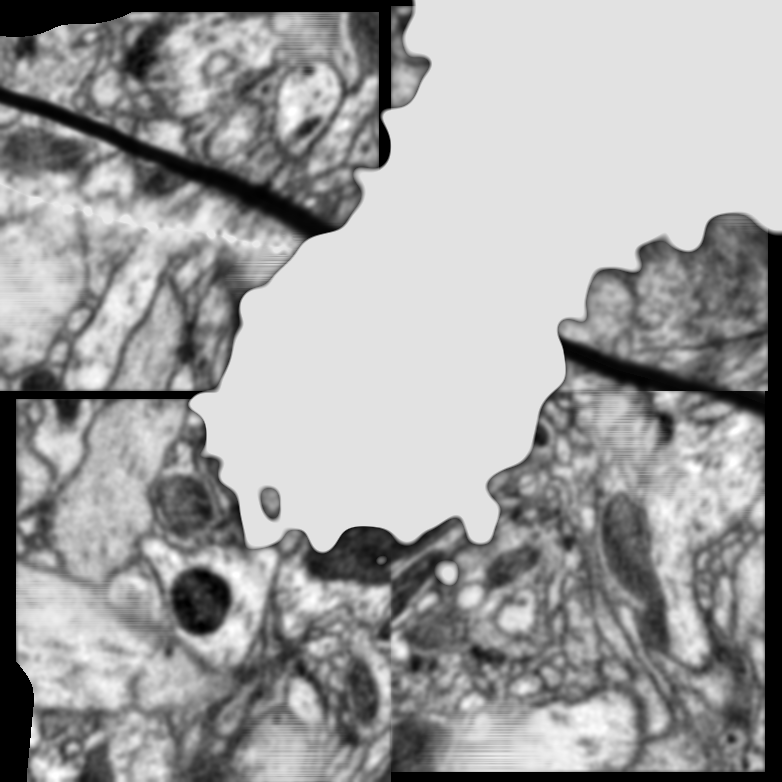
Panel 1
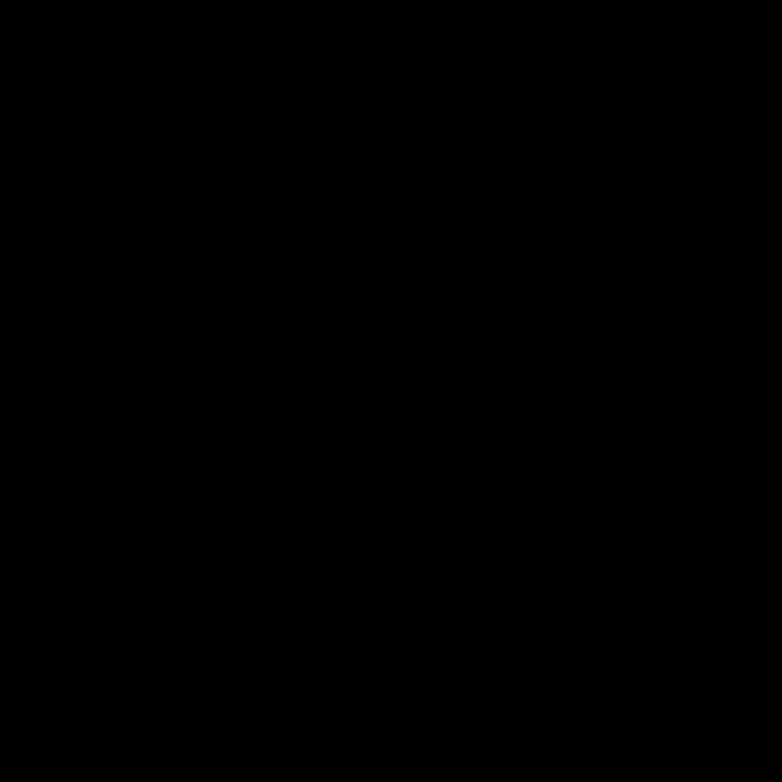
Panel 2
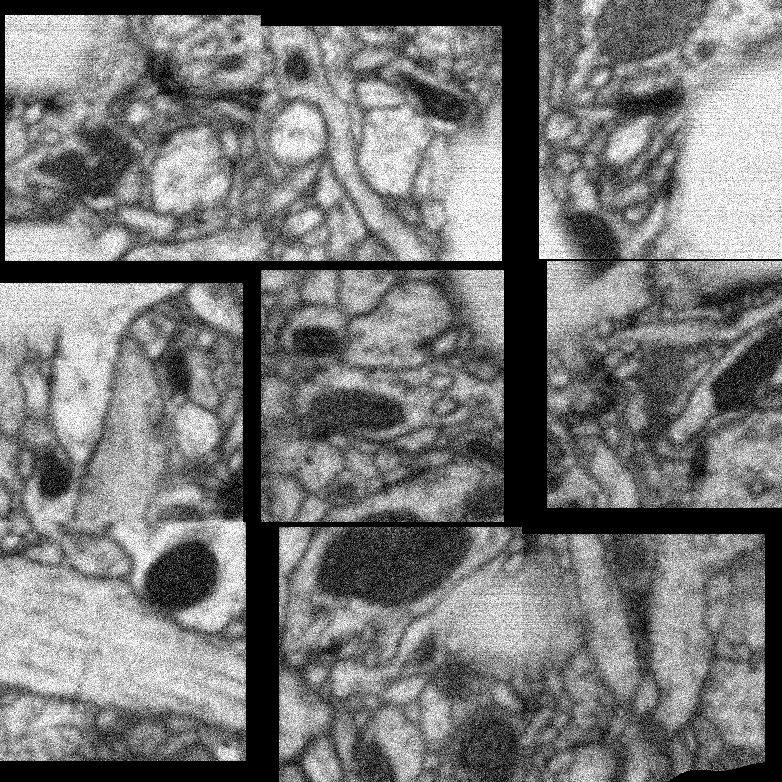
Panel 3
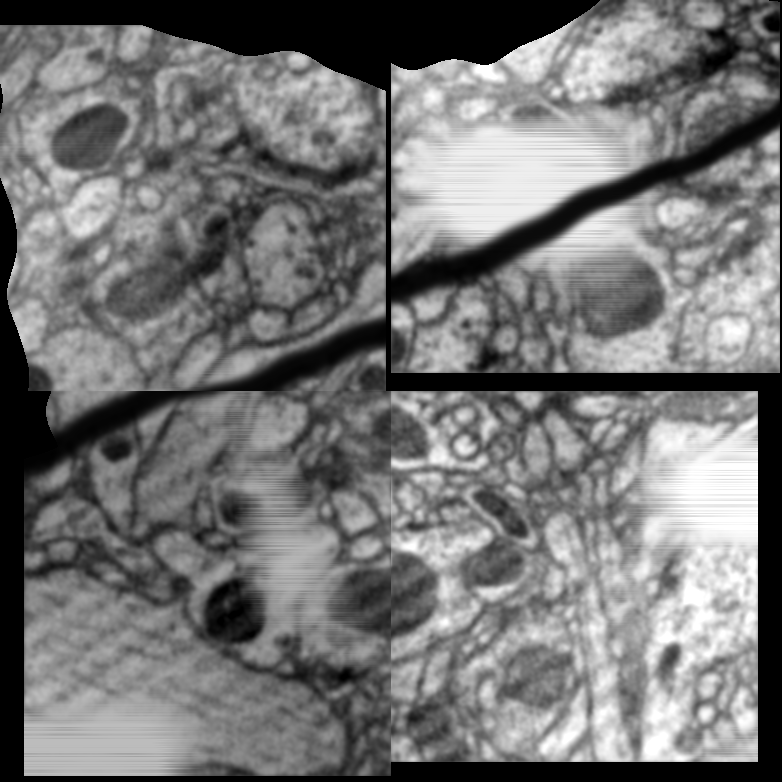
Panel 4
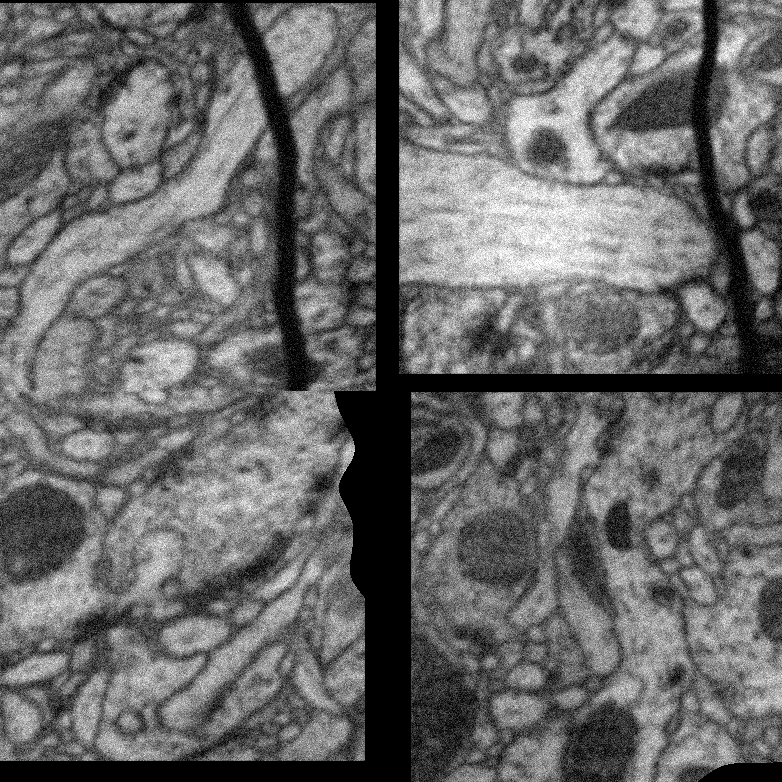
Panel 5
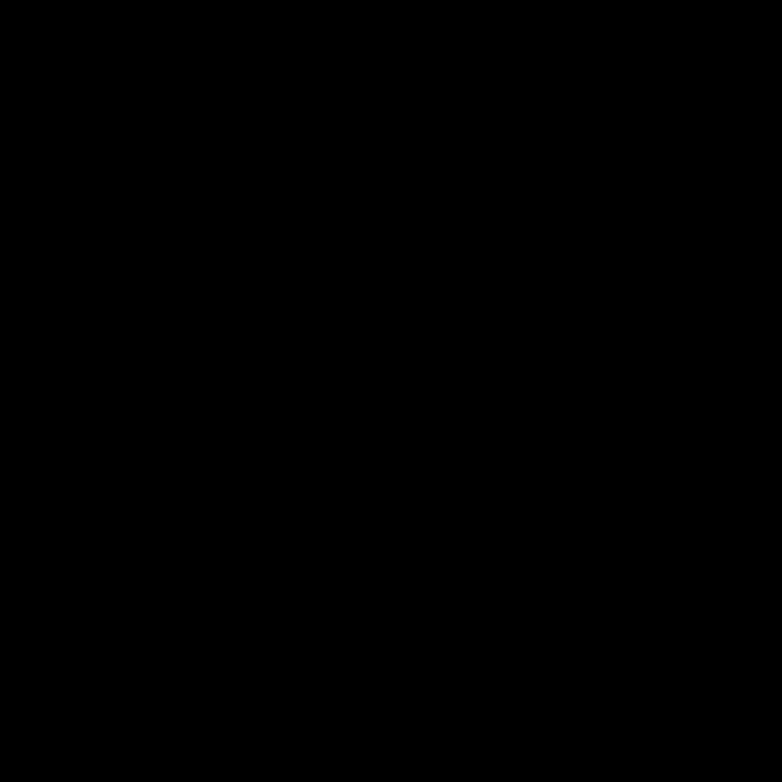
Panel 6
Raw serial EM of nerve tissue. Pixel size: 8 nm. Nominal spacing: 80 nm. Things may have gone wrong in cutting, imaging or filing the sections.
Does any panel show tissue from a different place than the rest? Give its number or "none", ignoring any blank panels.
none

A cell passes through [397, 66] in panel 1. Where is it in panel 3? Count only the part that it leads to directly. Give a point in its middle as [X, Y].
[392, 141]

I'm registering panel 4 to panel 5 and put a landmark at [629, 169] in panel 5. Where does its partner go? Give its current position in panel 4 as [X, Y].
[309, 660]

